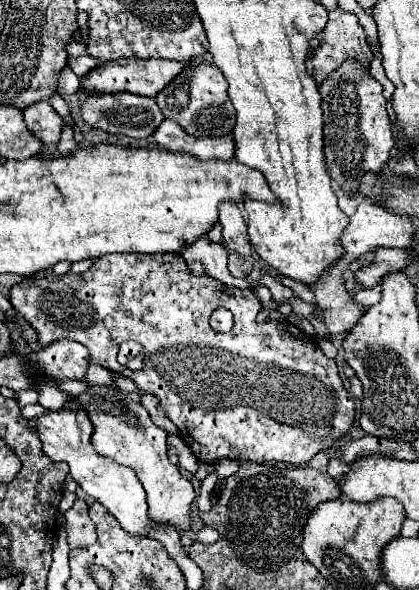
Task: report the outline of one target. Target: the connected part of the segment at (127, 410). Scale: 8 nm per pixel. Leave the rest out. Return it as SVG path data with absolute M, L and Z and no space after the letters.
M91 385L91 391L79 395L77 401L87 409L89 419L95 427L91 437L93 447L101 455L111 457L117 463L131 467L137 473L147 493L149 519L155 523L171 525L181 533L191 531L191 525L193 525L191 503L195 499L195 491L191 481L181 475L179 467L169 461L169 455L167 455L169 445L167 445L165 429L157 427L151 421L147 411L143 411L143 405L133 399L133 393L119 391L115 387Z

